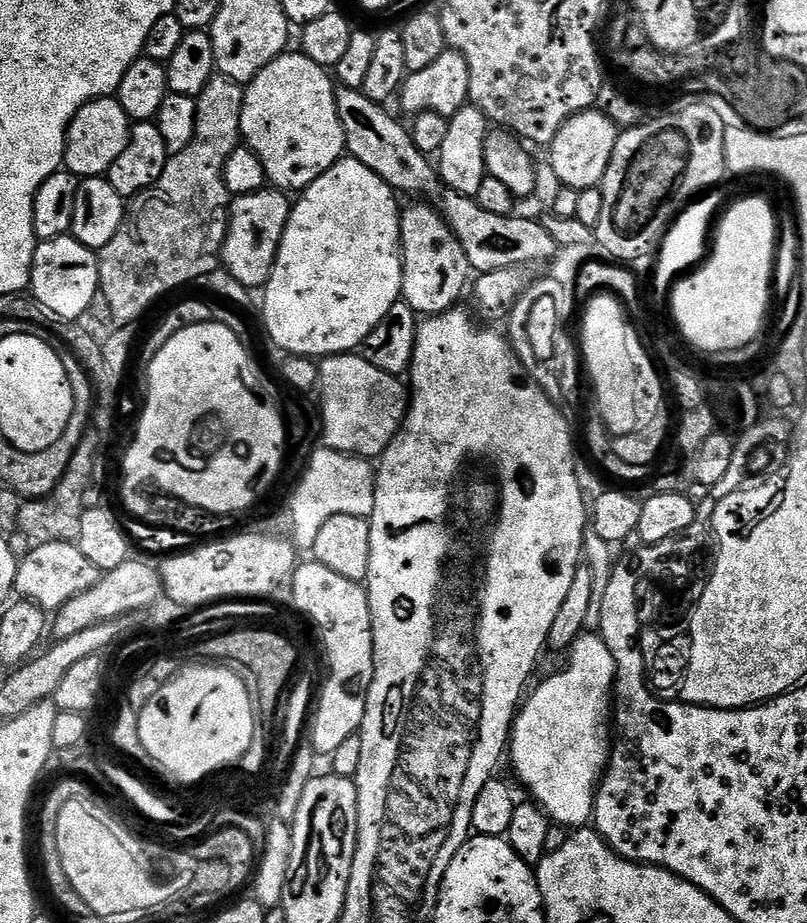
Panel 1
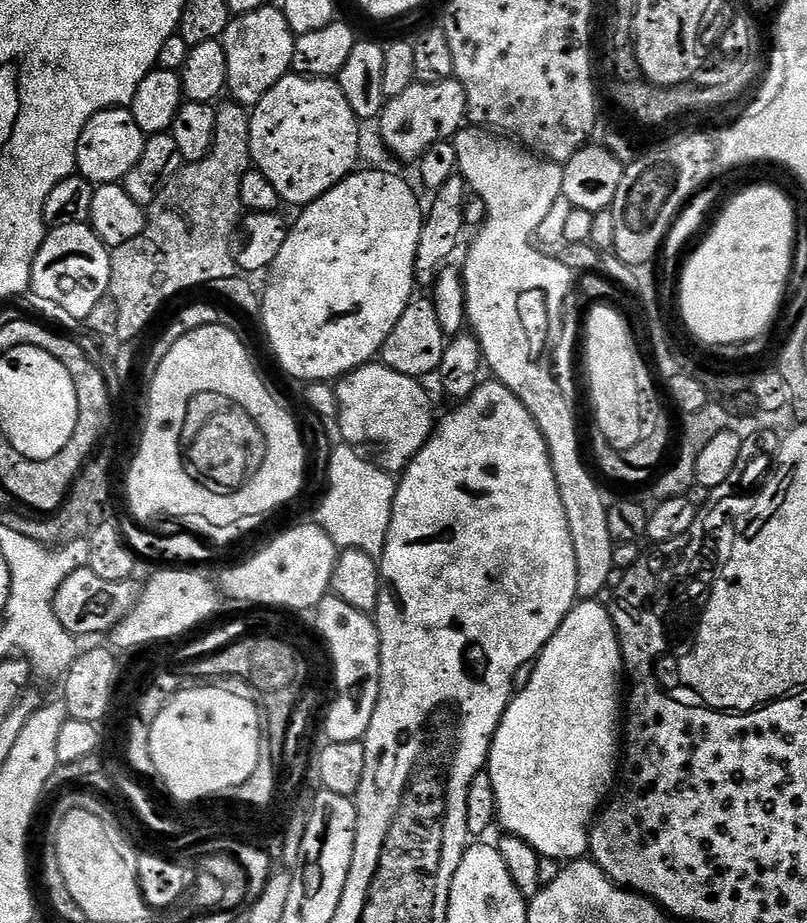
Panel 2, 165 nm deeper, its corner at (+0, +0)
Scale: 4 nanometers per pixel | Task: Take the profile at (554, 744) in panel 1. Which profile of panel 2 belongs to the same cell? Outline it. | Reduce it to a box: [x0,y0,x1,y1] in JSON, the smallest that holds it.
[486,600,624,862]

